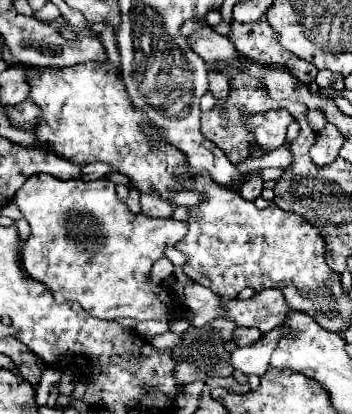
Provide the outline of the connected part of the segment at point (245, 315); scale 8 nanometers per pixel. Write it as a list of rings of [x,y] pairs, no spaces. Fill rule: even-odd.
[[[263,290],[249,300],[227,298],[223,300],[223,318],[245,328],[259,328],[263,334],[277,328],[289,306],[279,290]]]

